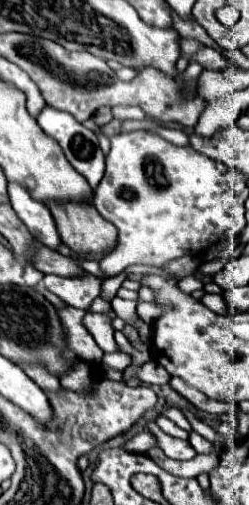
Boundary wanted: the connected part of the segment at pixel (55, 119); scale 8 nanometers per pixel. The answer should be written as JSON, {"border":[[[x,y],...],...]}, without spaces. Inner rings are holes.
{"border":[[[51,106],[41,110],[37,124],[47,136],[59,142],[71,166],[81,176],[85,176],[91,188],[97,188],[97,182],[101,182],[105,170],[105,156],[101,152],[97,136],[81,122],[77,122],[71,114],[53,110]]]}

